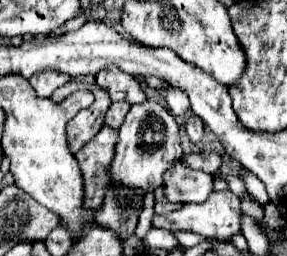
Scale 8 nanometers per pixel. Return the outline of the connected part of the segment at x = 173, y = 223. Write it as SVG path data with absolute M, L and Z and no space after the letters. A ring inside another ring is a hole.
M230 190L226 192L212 192L208 202L204 204L184 204L182 208L164 214L164 216L154 216L152 224L156 228L164 228L164 230L192 230L196 234L208 236L208 238L220 238L220 240L230 240L236 234L242 232L242 210L240 210L240 198L236 194L232 194Z

